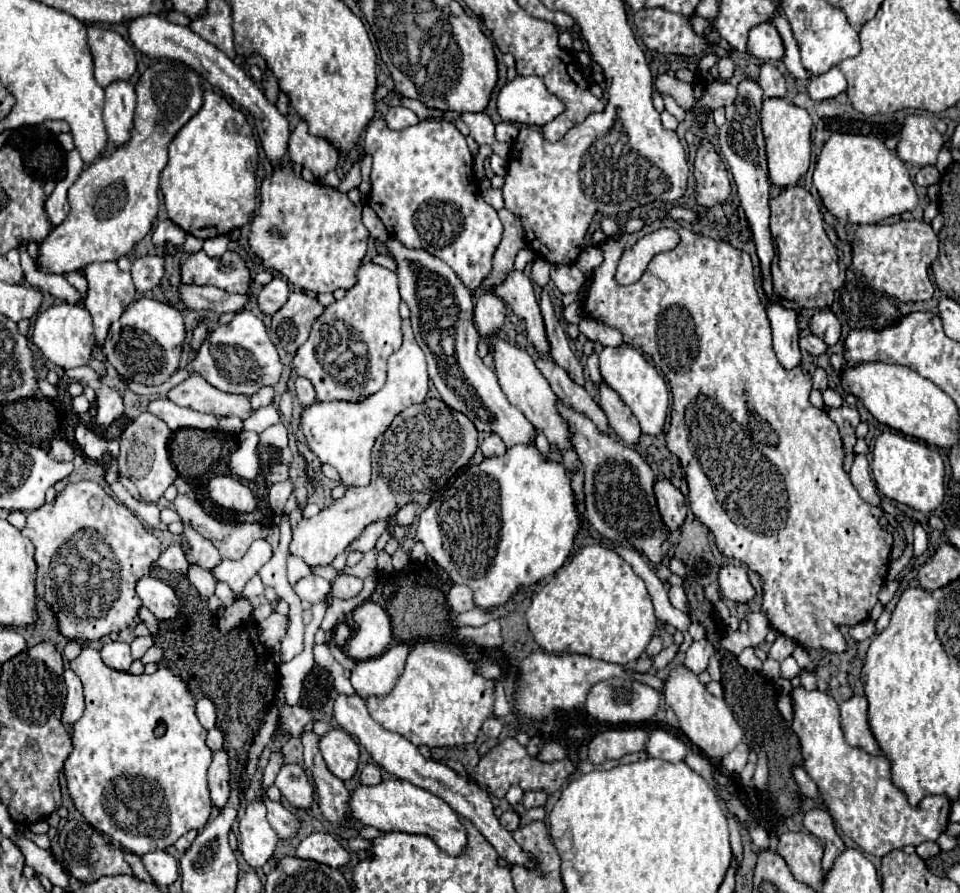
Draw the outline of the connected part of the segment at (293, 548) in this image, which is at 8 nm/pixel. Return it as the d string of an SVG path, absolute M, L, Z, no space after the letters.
M427 399L403 409L373 445L371 453L377 453L377 461L373 463L371 483L365 487L349 487L341 499L335 499L317 515L301 519L293 529L289 551L301 555L307 565L329 565L359 539L369 523L387 521L407 503L429 505L447 481L469 465L477 447L479 435L475 425L441 399Z

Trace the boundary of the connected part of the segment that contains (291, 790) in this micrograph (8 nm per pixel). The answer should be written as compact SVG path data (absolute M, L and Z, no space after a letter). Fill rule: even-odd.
M283 765L281 771L277 773L275 785L281 791L281 797L295 809L311 809L315 801L315 789L313 783L309 781L309 775L303 767L299 765Z

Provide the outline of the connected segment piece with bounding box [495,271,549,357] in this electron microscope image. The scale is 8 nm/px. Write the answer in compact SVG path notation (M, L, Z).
M511 271L507 283L495 287L495 295L501 297L519 317L519 327L523 329L527 341L531 341L535 351L541 357L549 357L549 341L545 335L543 317L539 305L535 303L537 299L529 277L523 271Z

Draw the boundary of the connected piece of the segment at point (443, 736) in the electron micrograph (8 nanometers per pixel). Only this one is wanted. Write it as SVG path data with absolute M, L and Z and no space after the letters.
M423 641L411 647L405 671L391 695L383 699L369 697L367 709L383 729L407 737L413 745L467 745L477 739L483 721L493 715L495 683L495 679L479 675L475 665L461 653L453 655L445 643Z

